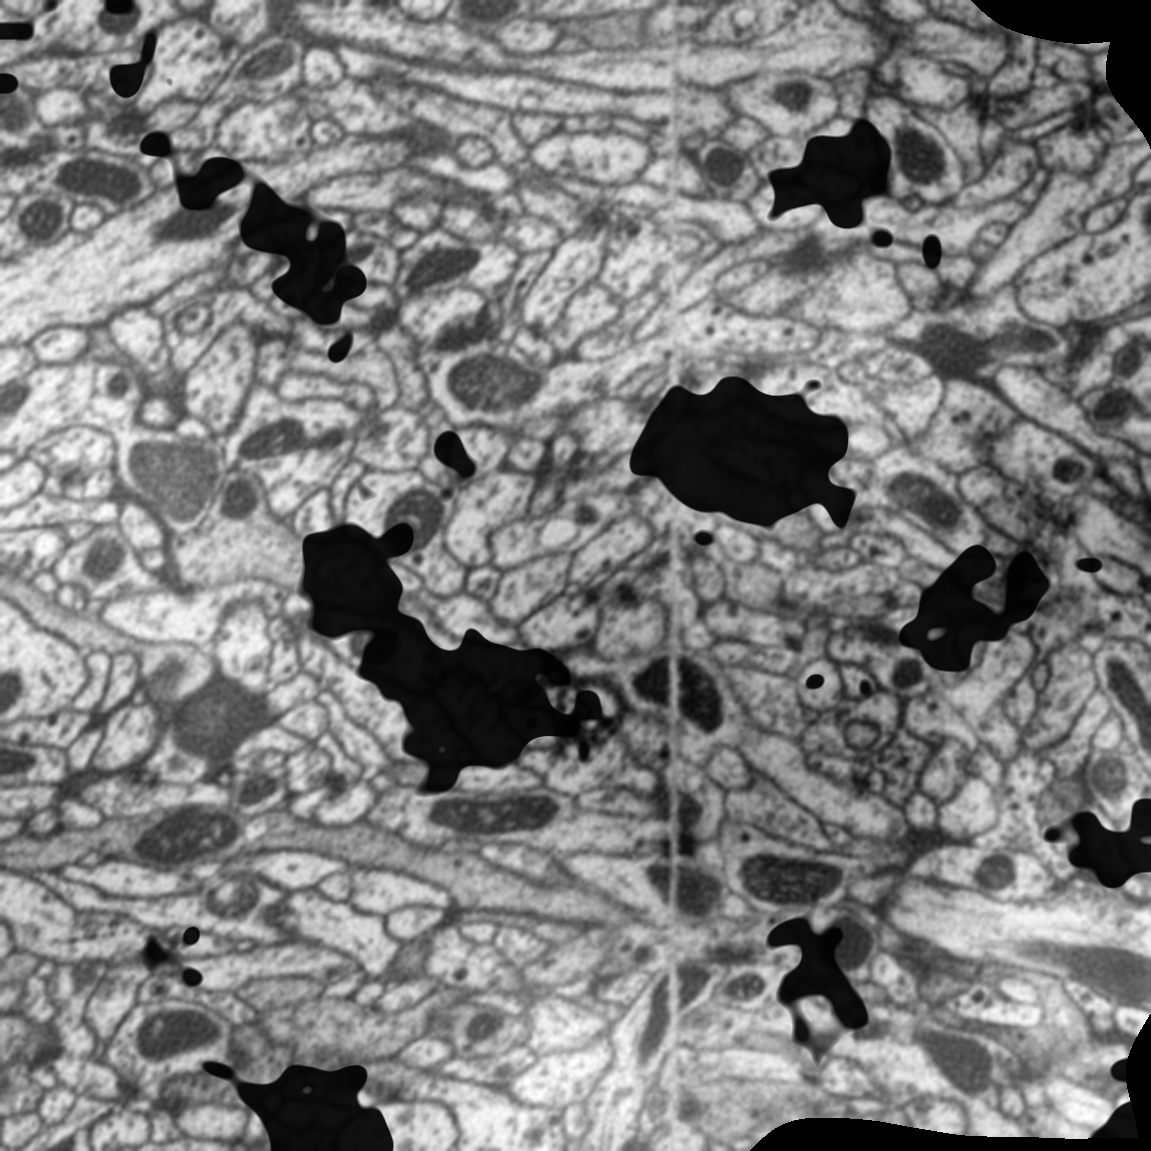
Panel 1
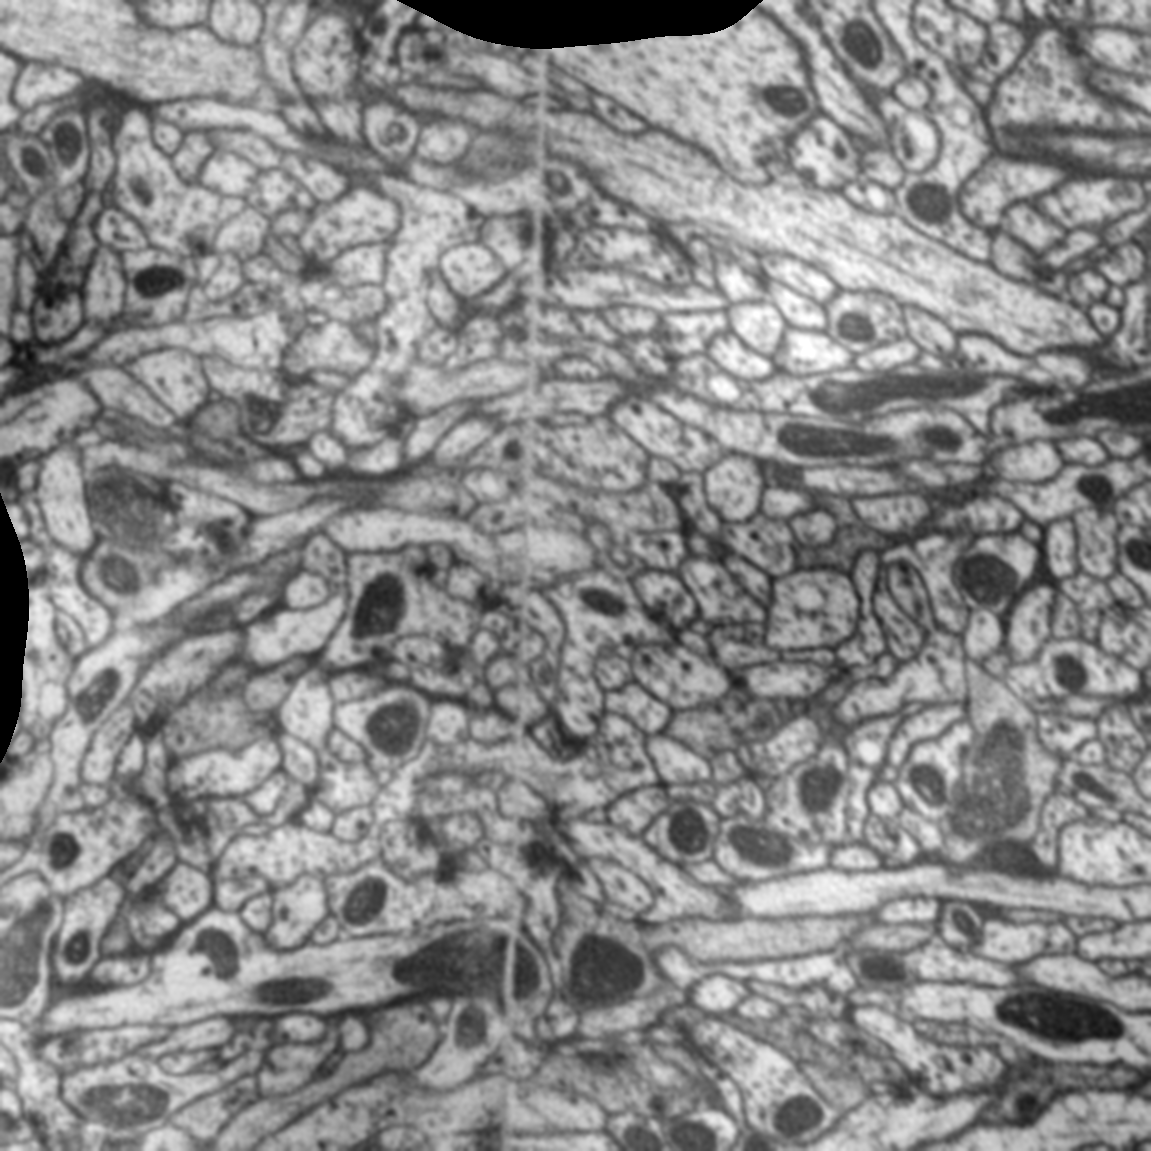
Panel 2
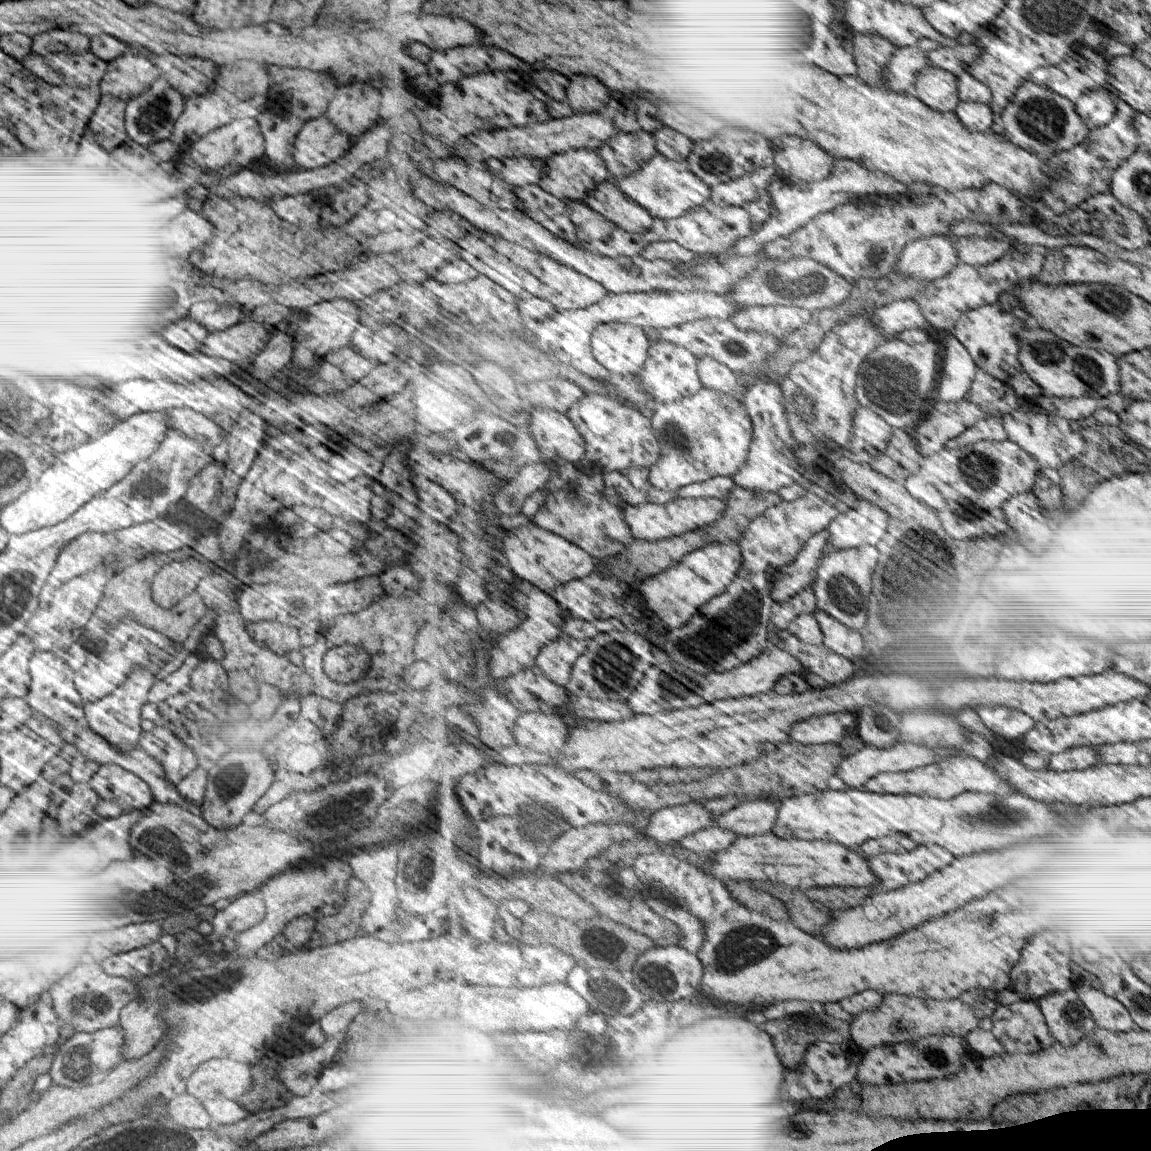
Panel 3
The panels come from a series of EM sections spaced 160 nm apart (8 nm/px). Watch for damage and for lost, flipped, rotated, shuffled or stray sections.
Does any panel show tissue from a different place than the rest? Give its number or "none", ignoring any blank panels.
none

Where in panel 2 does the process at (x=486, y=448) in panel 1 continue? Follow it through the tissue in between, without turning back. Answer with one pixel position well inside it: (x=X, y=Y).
(x=735, y=489)

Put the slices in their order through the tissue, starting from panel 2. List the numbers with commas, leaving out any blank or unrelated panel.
2, 3, 1

